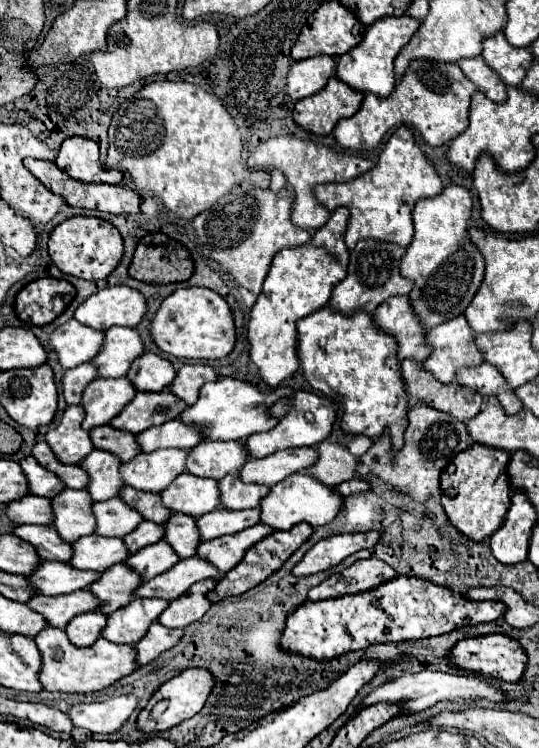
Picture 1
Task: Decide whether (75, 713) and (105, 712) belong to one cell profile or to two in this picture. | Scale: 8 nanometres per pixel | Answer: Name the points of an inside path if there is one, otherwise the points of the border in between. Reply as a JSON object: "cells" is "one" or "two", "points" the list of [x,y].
{"cells":"one","points":[[94,717]]}

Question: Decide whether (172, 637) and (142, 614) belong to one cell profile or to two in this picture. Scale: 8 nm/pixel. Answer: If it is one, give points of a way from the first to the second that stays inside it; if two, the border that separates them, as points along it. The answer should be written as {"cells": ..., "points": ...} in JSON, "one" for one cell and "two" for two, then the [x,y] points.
{"cells":"two","points":[[135,646],[143,637],[145,637],[147,631],[149,630],[149,627],[154,622],[158,622]]}

